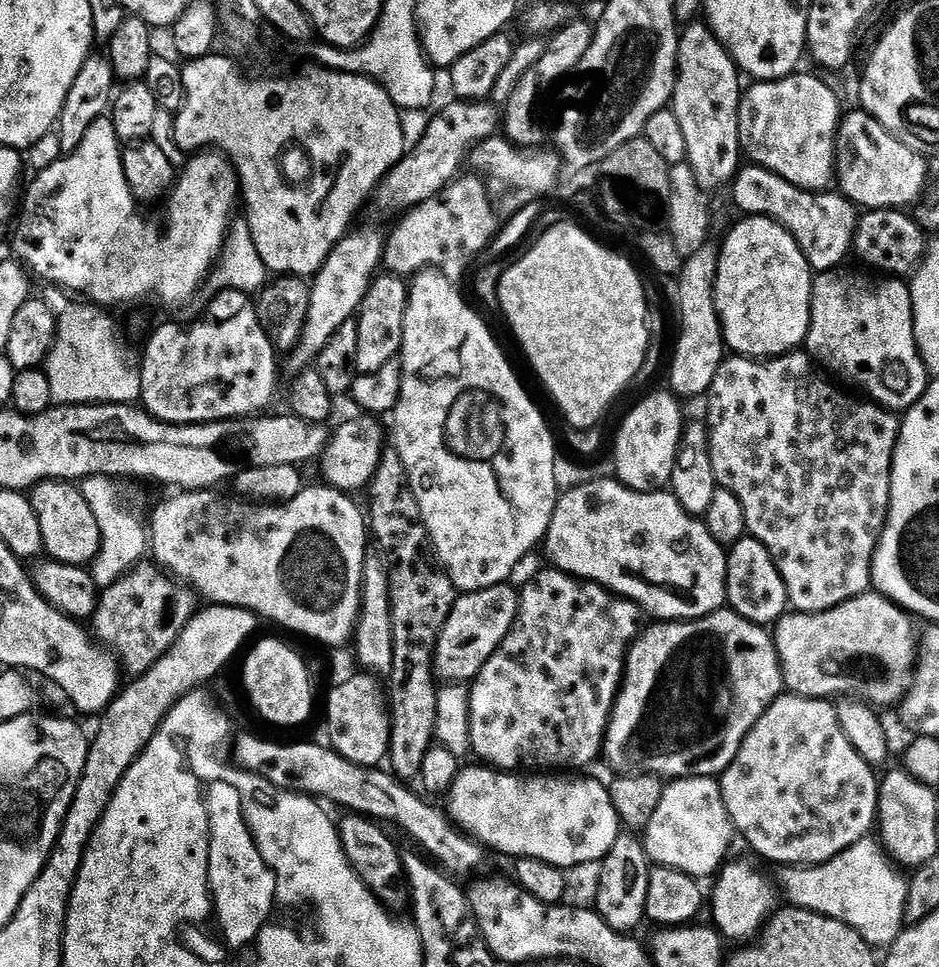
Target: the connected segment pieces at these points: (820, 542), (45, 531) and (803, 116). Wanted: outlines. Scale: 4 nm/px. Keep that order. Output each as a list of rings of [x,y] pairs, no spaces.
[[[791,350],[780,356],[771,358],[753,358],[750,356],[729,355],[720,361],[720,365],[713,374],[713,382],[708,387],[708,454],[712,463],[717,485],[730,490],[738,502],[742,502],[744,527],[747,535],[754,537],[770,554],[778,574],[788,591],[789,605],[795,611],[825,612],[836,608],[839,604],[854,599],[861,592],[870,588],[872,553],[876,550],[877,533],[872,533],[876,524],[876,487],[887,481],[890,476],[891,457],[896,447],[896,439],[900,432],[900,420],[889,409],[880,407],[875,402],[859,398],[855,400],[844,392],[839,392],[831,379],[823,380],[819,376],[817,365],[811,355],[804,350]]]
[[[42,480],[31,489],[30,501],[42,532],[44,552],[58,563],[88,566],[100,553],[100,531],[98,530],[98,522],[94,518],[93,505],[76,488],[79,487],[72,482]]]
[[[793,74],[782,78],[781,80],[762,80],[753,83],[752,89],[745,91],[739,100],[739,123],[740,123],[740,147],[743,155],[748,156],[753,165],[758,168],[765,168],[774,174],[778,174],[782,178],[786,178],[786,182],[794,182],[799,188],[805,188],[808,192],[823,192],[829,187],[828,183],[833,183],[834,173],[836,171],[836,129],[839,128],[842,119],[840,113],[840,100],[819,80],[816,76],[800,76],[801,74]]]

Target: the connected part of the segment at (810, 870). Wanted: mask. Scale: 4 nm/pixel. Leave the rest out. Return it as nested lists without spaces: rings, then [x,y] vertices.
[[[865,838],[824,864],[784,866],[779,869],[780,884],[797,908],[834,918],[850,926],[873,946],[891,946],[906,924],[909,881],[899,876],[881,841]]]

